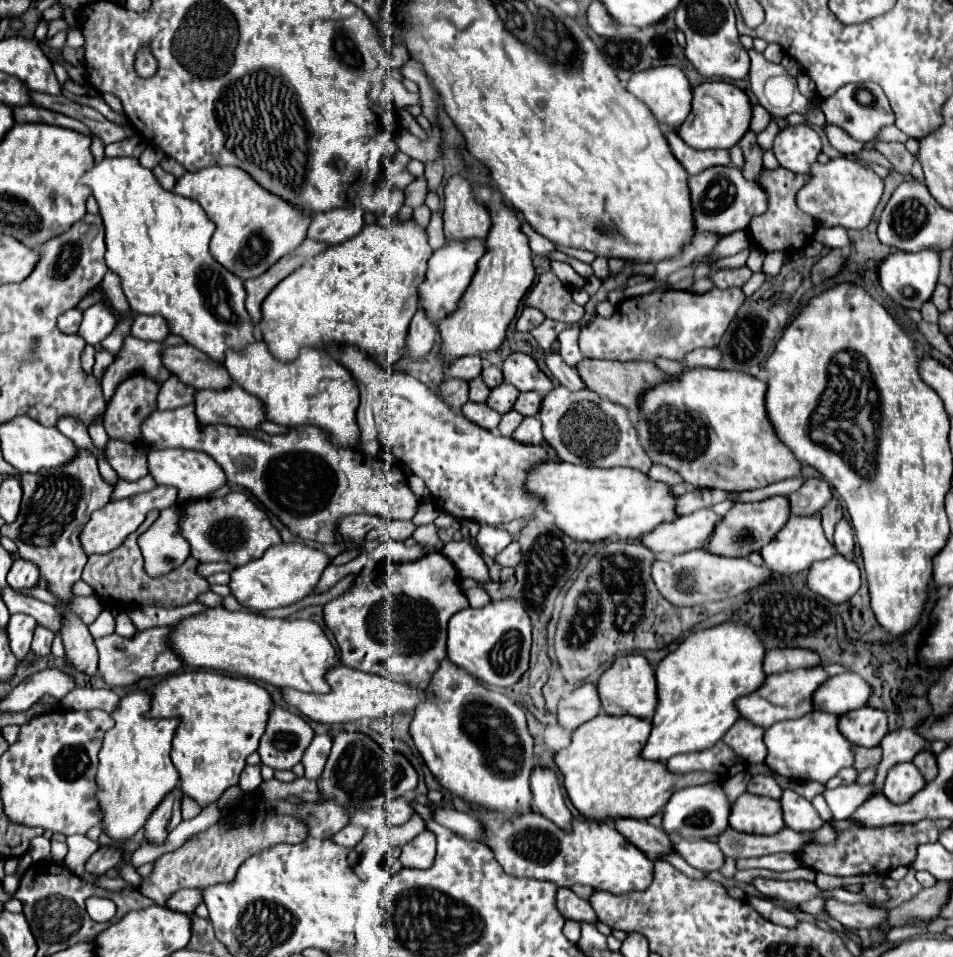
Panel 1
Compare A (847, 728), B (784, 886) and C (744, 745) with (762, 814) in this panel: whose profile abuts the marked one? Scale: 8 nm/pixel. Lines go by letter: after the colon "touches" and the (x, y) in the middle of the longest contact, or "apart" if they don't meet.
A: apart
B: apart
C: apart

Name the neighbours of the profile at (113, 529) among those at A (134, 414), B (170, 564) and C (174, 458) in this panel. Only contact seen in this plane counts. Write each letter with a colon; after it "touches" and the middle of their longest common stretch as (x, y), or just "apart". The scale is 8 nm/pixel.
A: apart
B: touches (168, 507)
C: touches (171, 486)

